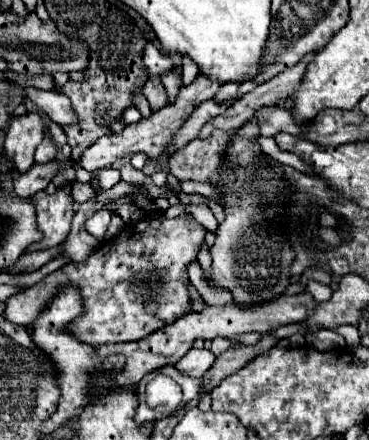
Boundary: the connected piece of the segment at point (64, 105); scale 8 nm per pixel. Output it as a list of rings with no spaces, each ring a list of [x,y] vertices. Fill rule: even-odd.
[[[25,87],[25,95],[41,113],[45,113],[57,125],[69,125],[75,119],[71,111],[71,103],[63,93],[43,91],[37,87]]]

